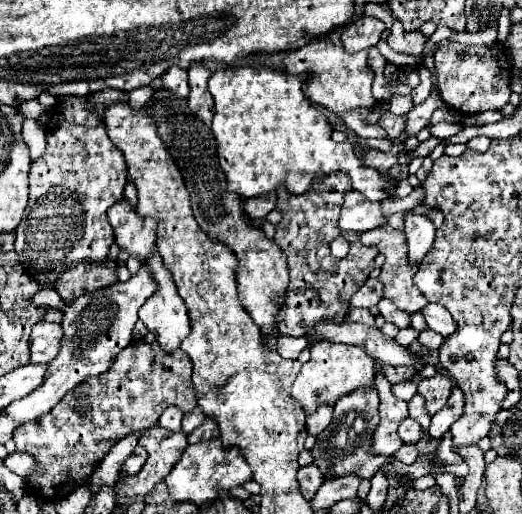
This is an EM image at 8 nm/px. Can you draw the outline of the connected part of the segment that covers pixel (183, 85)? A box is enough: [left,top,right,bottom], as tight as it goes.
[161,67,189,97]

